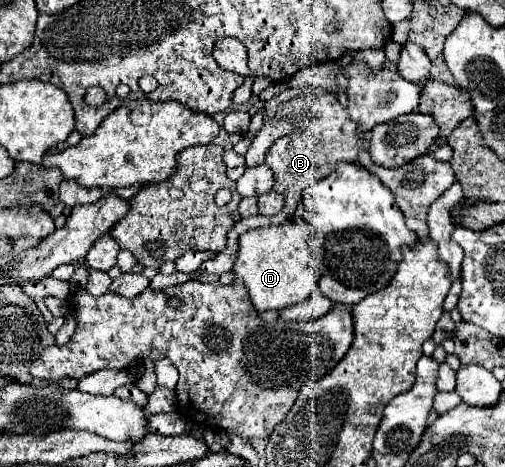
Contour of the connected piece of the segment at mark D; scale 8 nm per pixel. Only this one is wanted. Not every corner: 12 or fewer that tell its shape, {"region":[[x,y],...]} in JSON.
{"region":[[298,219],[240,235],[234,273],[258,313],[318,287],[314,229]]}

